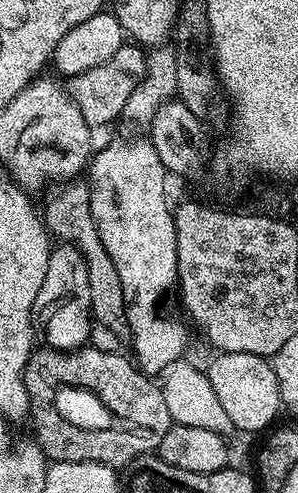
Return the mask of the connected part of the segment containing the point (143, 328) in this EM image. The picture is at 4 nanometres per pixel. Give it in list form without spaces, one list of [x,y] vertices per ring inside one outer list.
[[[150,140],[115,141],[90,158],[89,168],[85,173],[87,190],[89,191],[89,207],[93,211],[93,223],[97,227],[97,235],[101,235],[101,243],[105,243],[105,251],[109,251],[109,259],[113,259],[113,267],[117,267],[117,275],[121,279],[121,291],[125,295],[127,308],[127,326],[131,332],[129,344],[133,360],[148,375],[159,375],[165,371],[169,363],[184,356],[183,348],[187,345],[187,337],[183,329],[175,321],[170,321],[159,310],[159,304],[167,292],[176,288],[179,272],[177,271],[177,235],[175,234],[175,218],[172,206],[167,206],[167,180],[169,174],[162,165],[160,156],[151,146]]]

